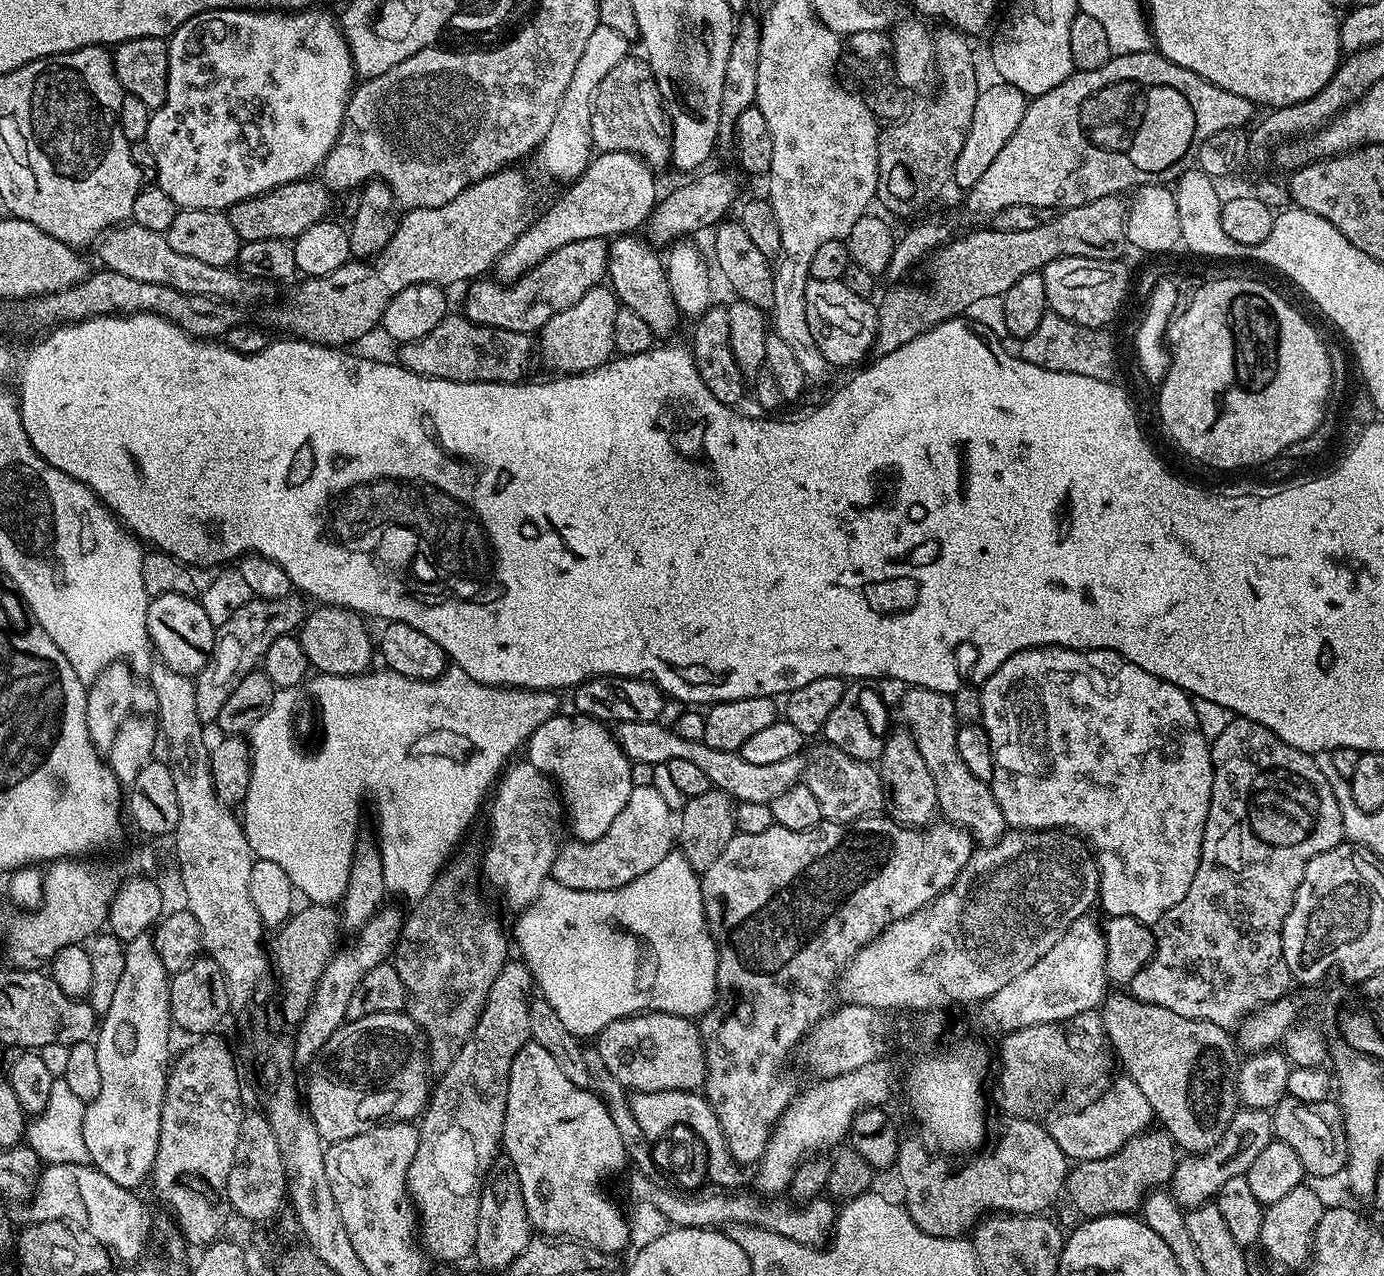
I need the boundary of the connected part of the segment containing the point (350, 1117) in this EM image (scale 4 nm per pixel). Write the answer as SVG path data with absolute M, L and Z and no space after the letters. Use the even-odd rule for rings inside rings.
M407 1011L391 1012L390 1014L370 1014L366 1018L358 1018L357 1020L348 1020L339 1030L332 1035L330 1042L326 1042L326 1046L322 1046L322 1050L307 1065L308 1072L308 1106L306 1104L306 1112L310 1119L314 1122L314 1126L318 1130L321 1140L328 1144L333 1144L339 1140L346 1138L354 1138L363 1132L369 1132L371 1128L385 1122L412 1122L423 1113L430 1099L430 1080L428 1084L428 1072L430 1073L430 1053L426 1047L425 1037L417 1024L408 1015Z

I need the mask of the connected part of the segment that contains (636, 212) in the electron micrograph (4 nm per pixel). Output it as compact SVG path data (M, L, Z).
M631 152L599 153L579 179L573 181L562 202L554 203L540 218L535 217L499 257L495 266L495 277L501 283L511 283L524 276L542 258L570 242L584 241L586 238L615 238L637 231L650 217L656 205L656 186L653 171L638 156Z

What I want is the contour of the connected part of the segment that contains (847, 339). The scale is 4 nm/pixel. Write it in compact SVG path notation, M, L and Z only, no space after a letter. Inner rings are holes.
M809 279L806 286L806 322L810 326L810 334L814 334L814 342L818 342L818 350L822 350L829 365L835 367L837 364L840 368L848 368L858 363L867 352L873 351L876 343L876 308L873 301L846 290L843 280L822 282Z

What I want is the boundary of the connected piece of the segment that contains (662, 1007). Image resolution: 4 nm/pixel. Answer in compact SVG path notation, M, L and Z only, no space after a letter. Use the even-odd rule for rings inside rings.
M673 850L666 854L666 858L662 858L662 862L658 862L658 866L654 866L654 870L646 870L646 874L642 874L638 878L634 878L634 882L630 882L626 886L621 888L615 888L614 890L608 891L572 891L569 888L562 886L558 881L551 878L545 880L544 885L540 893L536 895L536 901L533 904L529 904L527 908L523 909L519 913L520 916L516 920L516 940L514 936L514 944L520 947L523 963L528 965L528 969L532 971L532 978L535 987L540 988L539 995L543 999L547 1000L548 1005L554 1010L554 1014L558 1014L560 1019L559 1024L564 1027L564 1031L573 1038L581 1038L580 1036L589 1036L589 1038L595 1038L600 1035L600 1031L606 1026L610 1026L610 1022L614 1022L618 1018L623 1016L635 1016L638 1012L669 1012L675 1016L687 1016L689 1018L699 1018L716 1003L718 999L718 993L716 991L716 944L712 941L712 934L708 931L708 919L704 916L704 903L702 902L702 890L700 889L700 876L692 869L690 862L679 850Z

